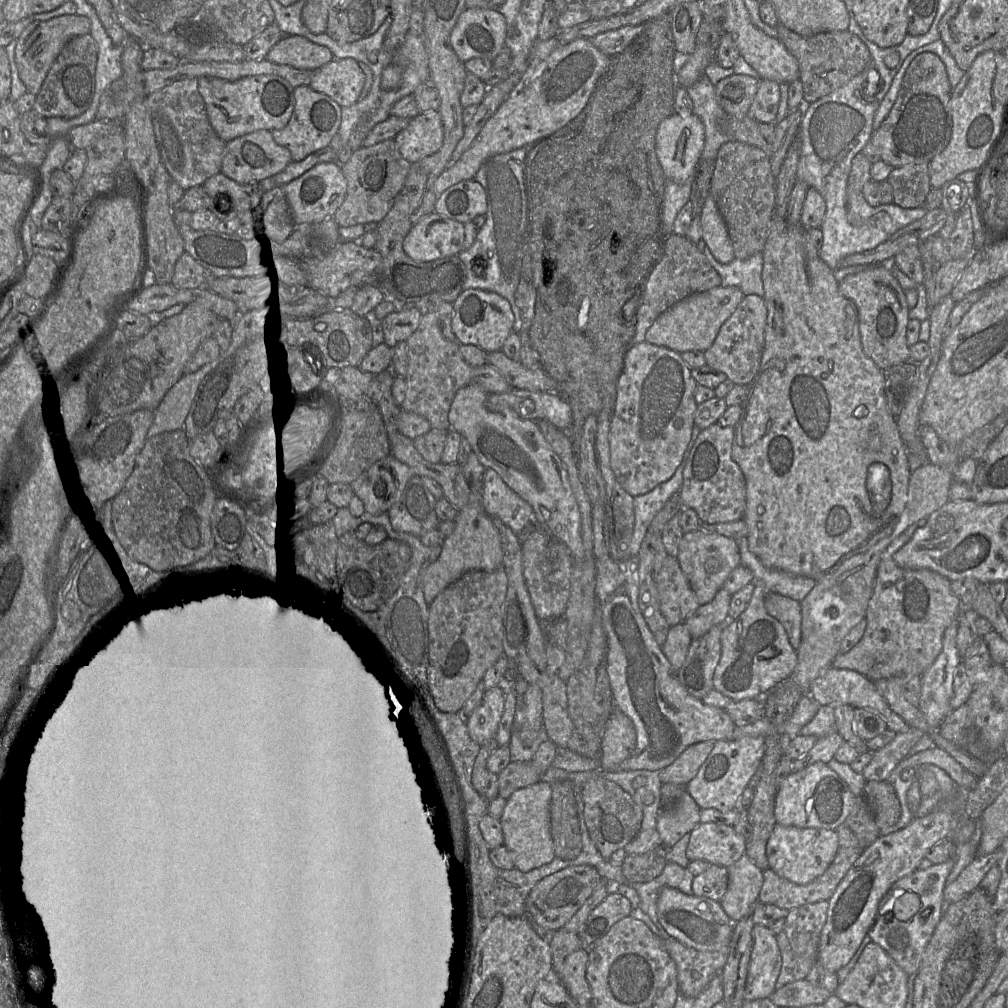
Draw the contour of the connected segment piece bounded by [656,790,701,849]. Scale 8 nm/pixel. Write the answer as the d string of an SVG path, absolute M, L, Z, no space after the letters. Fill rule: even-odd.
M685 790L677 802L669 808L660 808L656 829L662 840L662 845L668 849L674 846L686 833L690 833L700 822L701 808L693 797Z

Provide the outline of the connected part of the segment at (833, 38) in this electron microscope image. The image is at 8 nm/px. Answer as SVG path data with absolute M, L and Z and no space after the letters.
M781 23L777 30L777 38L798 61L799 79L803 85L805 104L814 103L845 85L856 75L873 69L868 47L858 36L848 30L822 32L808 37L789 30Z

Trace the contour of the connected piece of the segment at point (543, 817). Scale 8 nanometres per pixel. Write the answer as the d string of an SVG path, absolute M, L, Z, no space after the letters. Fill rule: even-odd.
M539 781L516 790L506 801L500 818L504 845L512 854L515 868L521 872L529 872L550 863L556 857L550 828L551 800L551 784Z

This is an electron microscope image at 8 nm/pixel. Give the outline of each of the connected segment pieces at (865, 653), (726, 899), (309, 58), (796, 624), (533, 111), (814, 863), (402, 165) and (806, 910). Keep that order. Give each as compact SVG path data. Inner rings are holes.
M921 519L910 525L882 554L866 612L864 635L850 651L835 657L833 667L854 670L871 681L901 675L921 676L941 653L945 630L963 611L961 601L951 590L951 581L928 569L901 568L893 559L894 554L926 521Z
M743 854L728 867L728 889L720 904L733 923L740 921L759 902L763 871Z
M290 35L275 44L266 58L276 64L314 71L331 62L334 56L325 46L300 35Z
M767 592L764 605L767 613L783 625L791 646L797 650L801 643L801 603L775 592Z
M556 36L549 40L536 40L528 66L507 99L455 164L450 164L435 180L436 195L461 181L474 180L482 163L490 157L547 138L574 119L587 105L612 58L603 54L587 38L575 39L567 44L561 44Z
M776 823L766 846L769 868L780 877L805 885L821 876L833 862L839 847L837 830L799 828Z
M393 139L354 150L350 159L341 165L347 190L344 201L333 216L337 225L348 227L365 223L378 224L401 191L409 168L410 163L401 156Z
M828 900L805 904L789 910L783 930L776 936L781 952L782 966L776 989L807 977L817 961L821 931L827 920Z

